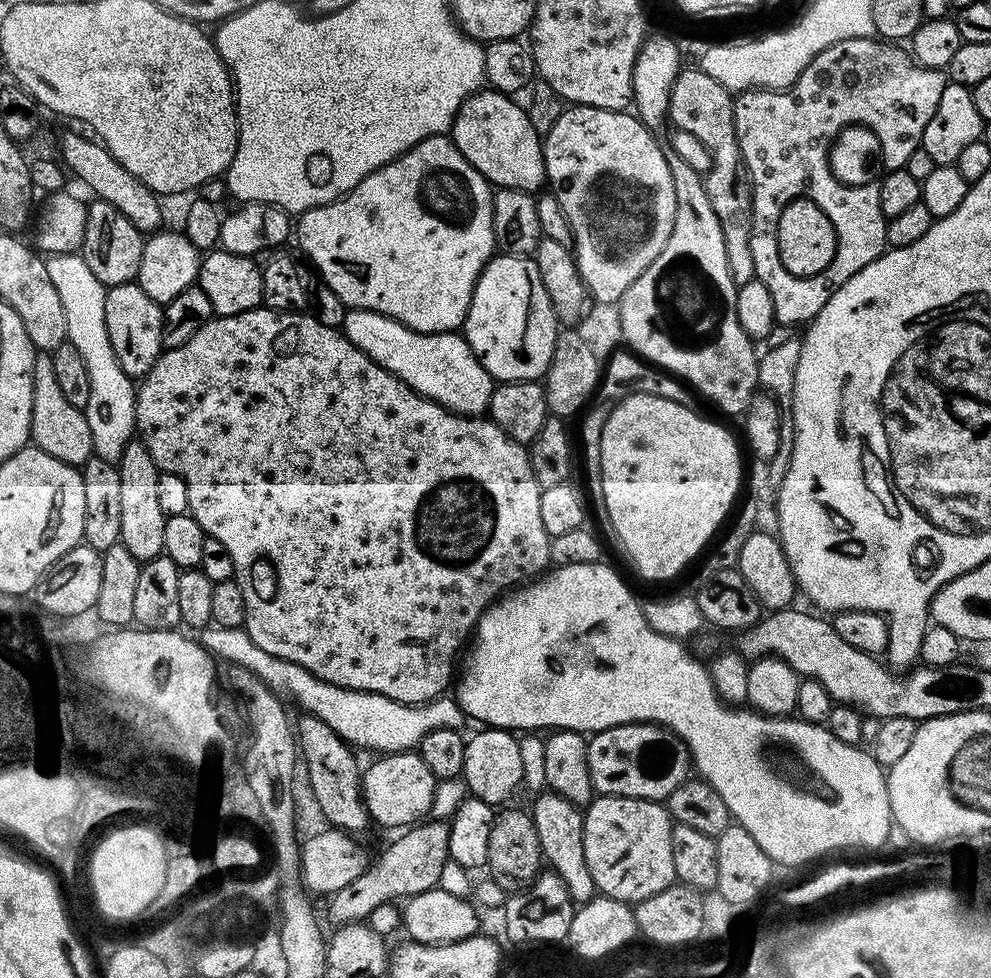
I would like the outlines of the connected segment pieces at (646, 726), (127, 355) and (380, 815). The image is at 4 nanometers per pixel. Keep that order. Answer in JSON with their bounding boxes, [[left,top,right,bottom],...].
[[587,722,690,802],[106,283,164,378],[364,750,438,828]]

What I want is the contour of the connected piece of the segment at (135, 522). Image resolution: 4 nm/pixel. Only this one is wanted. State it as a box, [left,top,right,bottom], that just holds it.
[118,438,166,561]

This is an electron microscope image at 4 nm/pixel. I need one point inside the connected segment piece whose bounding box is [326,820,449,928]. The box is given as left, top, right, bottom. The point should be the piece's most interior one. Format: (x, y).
(414, 862)

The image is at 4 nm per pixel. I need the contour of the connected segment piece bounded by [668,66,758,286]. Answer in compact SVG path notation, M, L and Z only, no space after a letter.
M698 66L681 67L680 77L674 82L674 90L670 94L670 106L668 107L668 120L676 128L687 130L694 134L706 150L710 150L712 165L704 176L706 194L710 194L710 206L714 206L714 214L718 214L718 222L722 222L722 238L726 238L726 262L732 275L732 281L738 286L757 279L756 256L752 242L752 186L748 169L740 153L738 146L738 134L734 130L734 96L722 86L722 82L714 82L710 74L706 74Z

